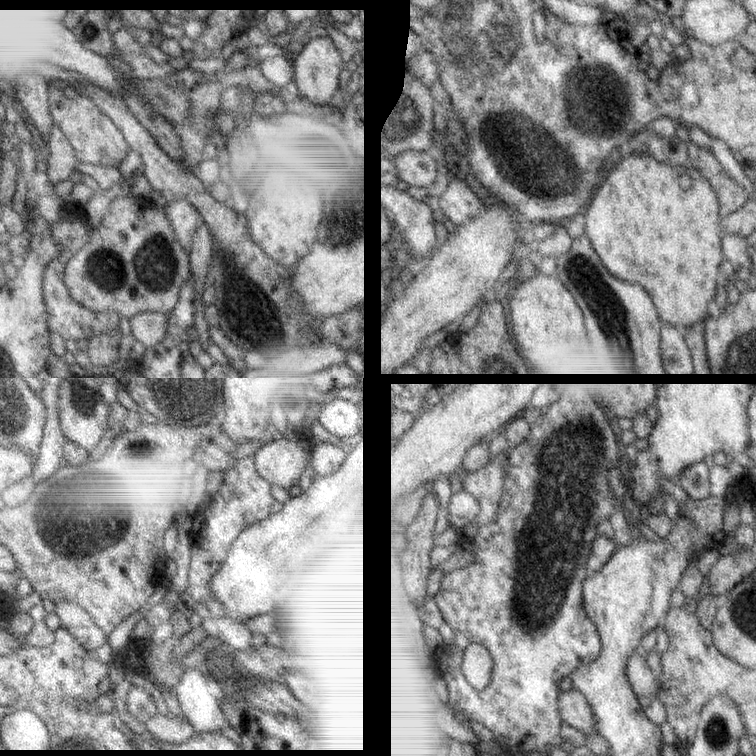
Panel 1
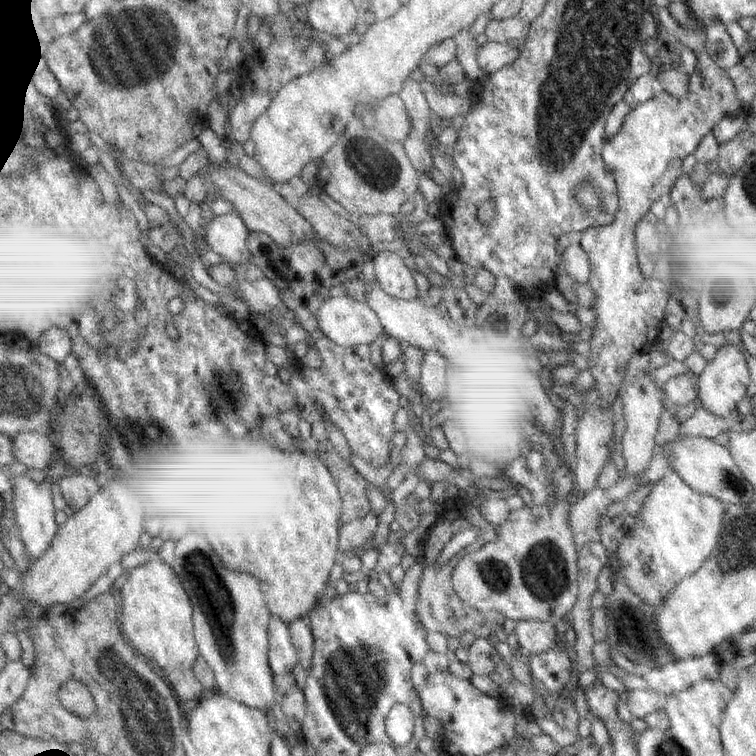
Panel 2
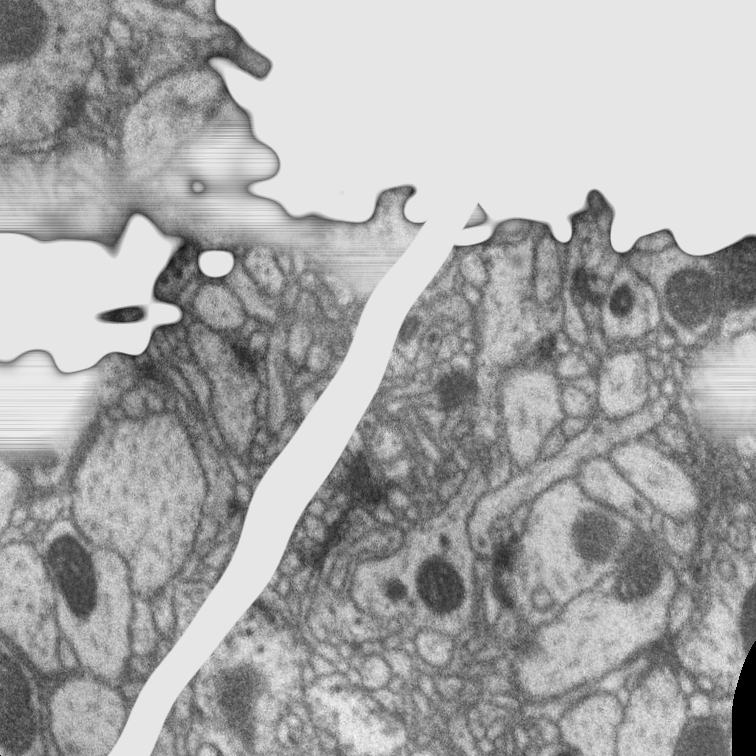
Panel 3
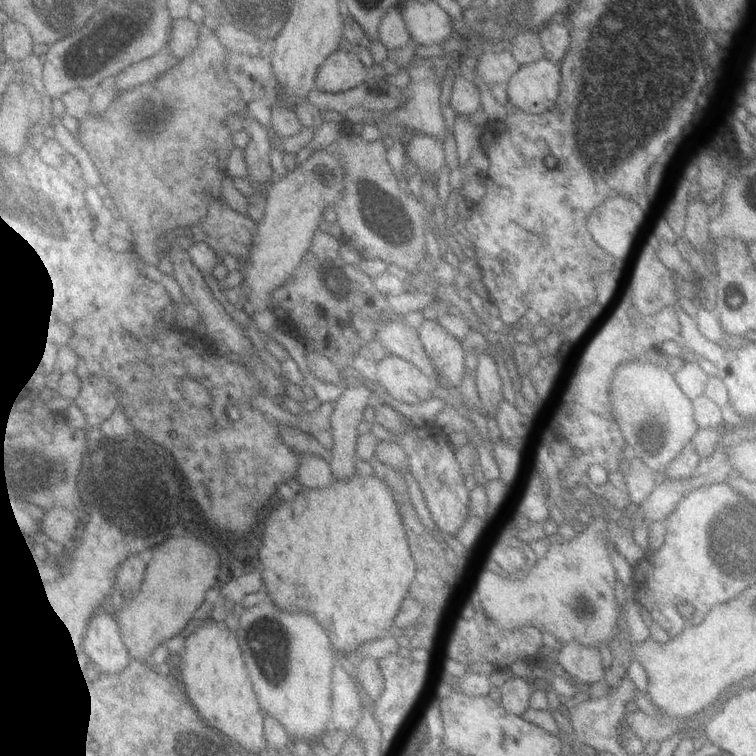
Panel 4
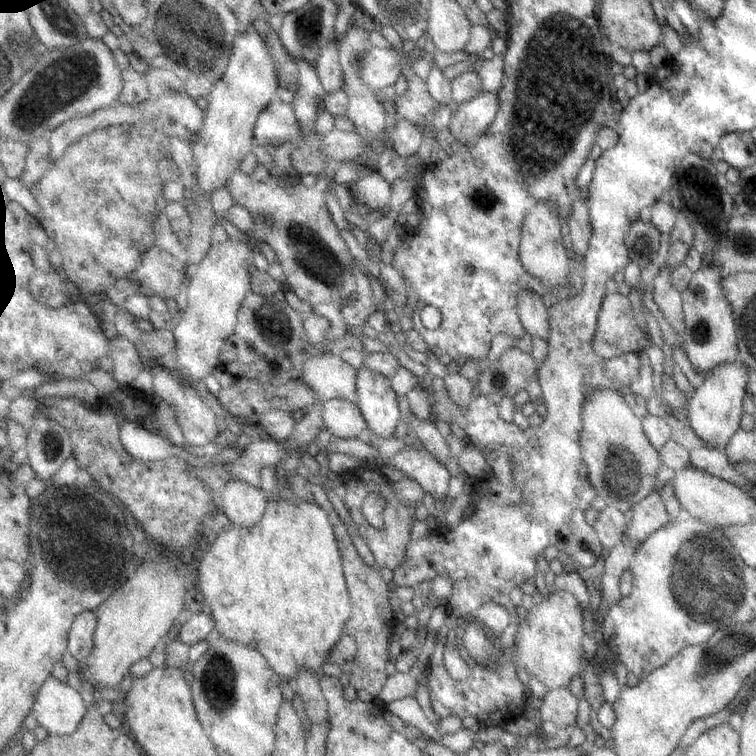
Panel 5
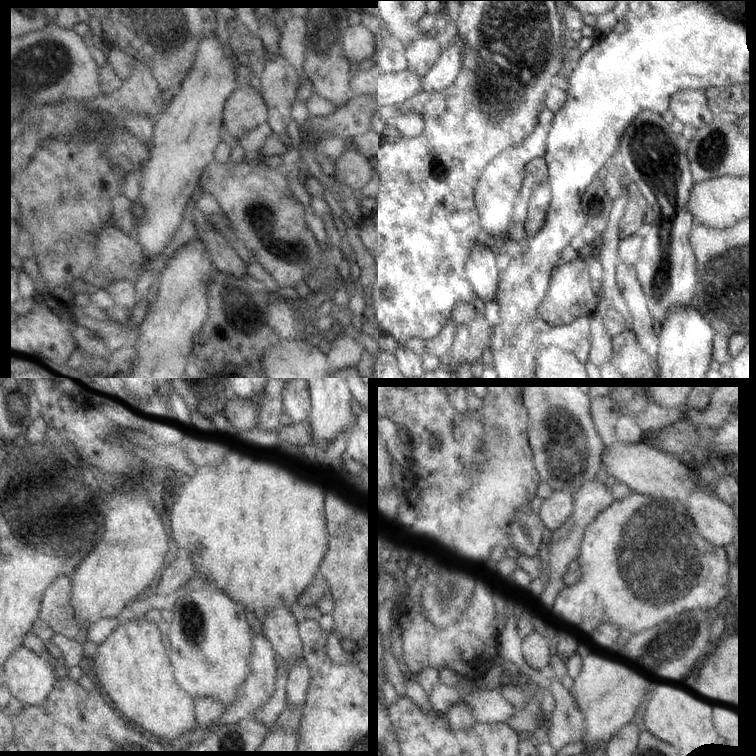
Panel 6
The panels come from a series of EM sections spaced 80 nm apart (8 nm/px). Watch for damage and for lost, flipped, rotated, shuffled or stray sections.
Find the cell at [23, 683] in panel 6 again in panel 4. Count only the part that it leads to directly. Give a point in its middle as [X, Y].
[104, 645]

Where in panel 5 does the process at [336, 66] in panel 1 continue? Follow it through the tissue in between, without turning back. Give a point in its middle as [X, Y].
[714, 411]

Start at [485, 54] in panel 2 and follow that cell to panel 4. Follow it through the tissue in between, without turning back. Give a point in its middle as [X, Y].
[534, 90]

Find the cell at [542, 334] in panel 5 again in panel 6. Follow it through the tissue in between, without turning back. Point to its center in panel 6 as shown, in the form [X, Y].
[482, 267]

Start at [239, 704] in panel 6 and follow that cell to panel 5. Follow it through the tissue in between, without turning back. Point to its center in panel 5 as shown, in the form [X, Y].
[292, 752]

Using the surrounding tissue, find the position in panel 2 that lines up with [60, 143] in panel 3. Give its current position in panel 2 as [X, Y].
[184, 158]

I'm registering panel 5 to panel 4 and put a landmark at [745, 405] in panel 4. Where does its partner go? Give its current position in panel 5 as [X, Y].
[713, 447]

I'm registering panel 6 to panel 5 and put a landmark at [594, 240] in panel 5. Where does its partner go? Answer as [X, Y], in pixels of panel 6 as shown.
[554, 207]

